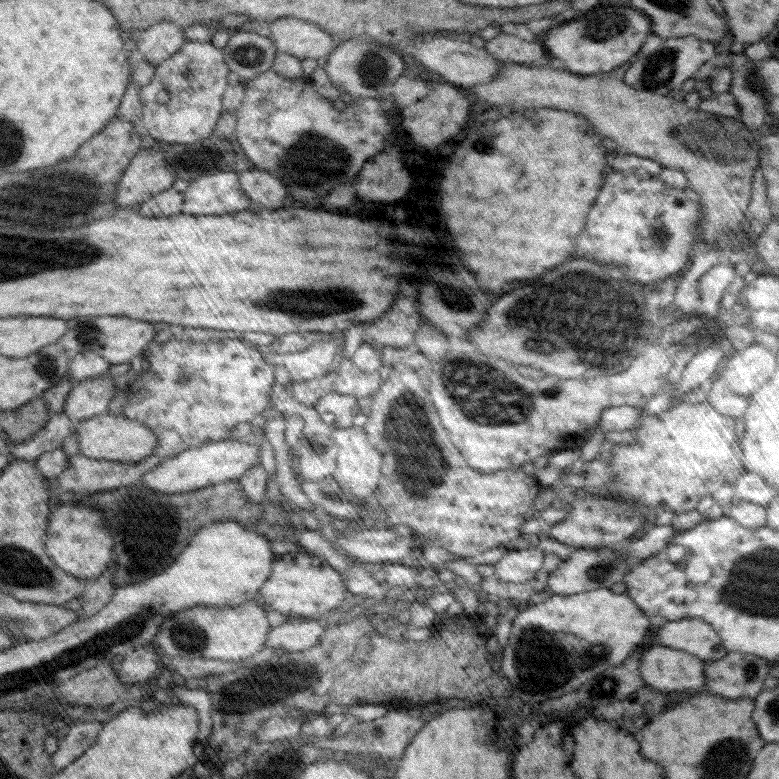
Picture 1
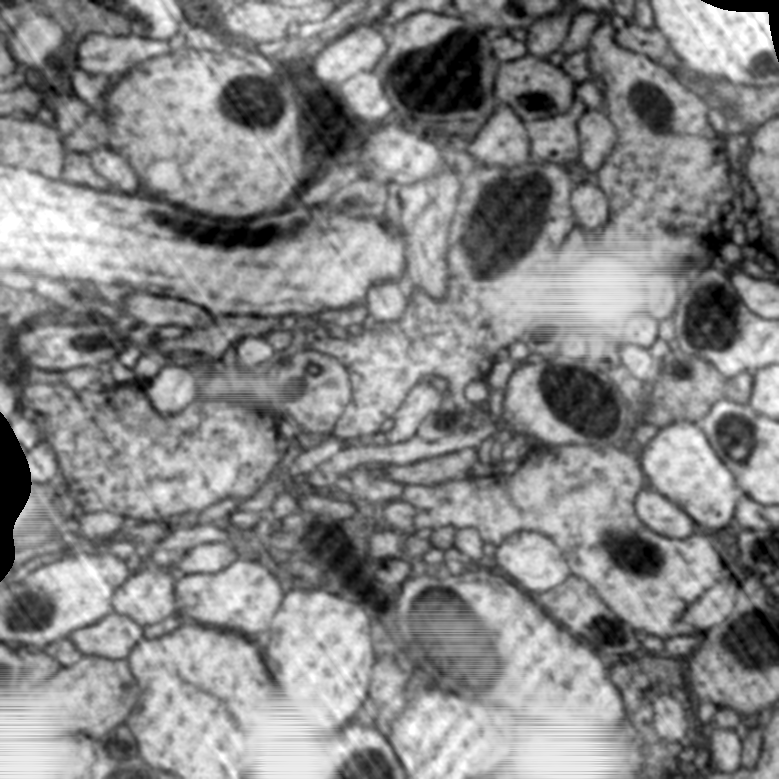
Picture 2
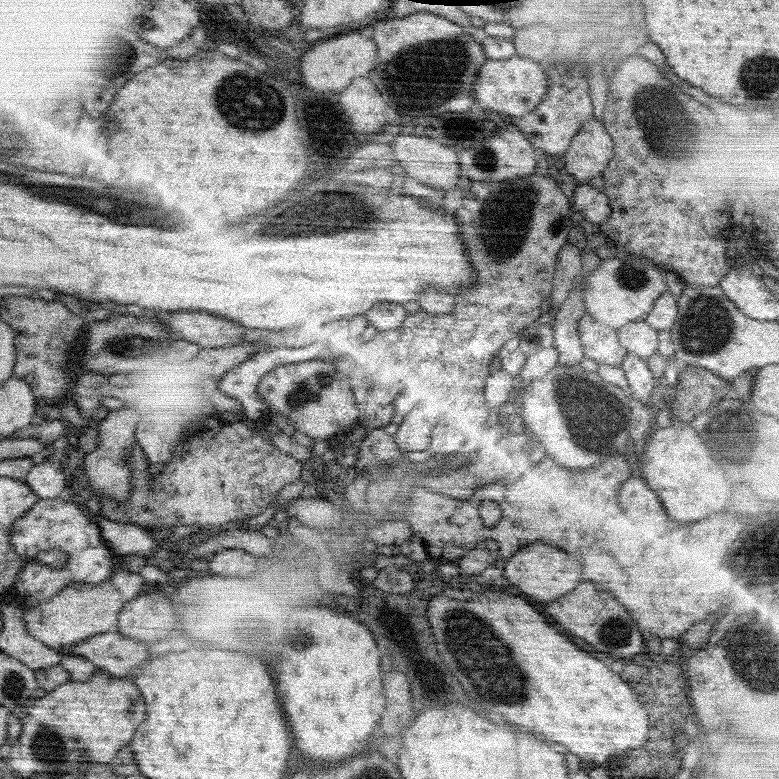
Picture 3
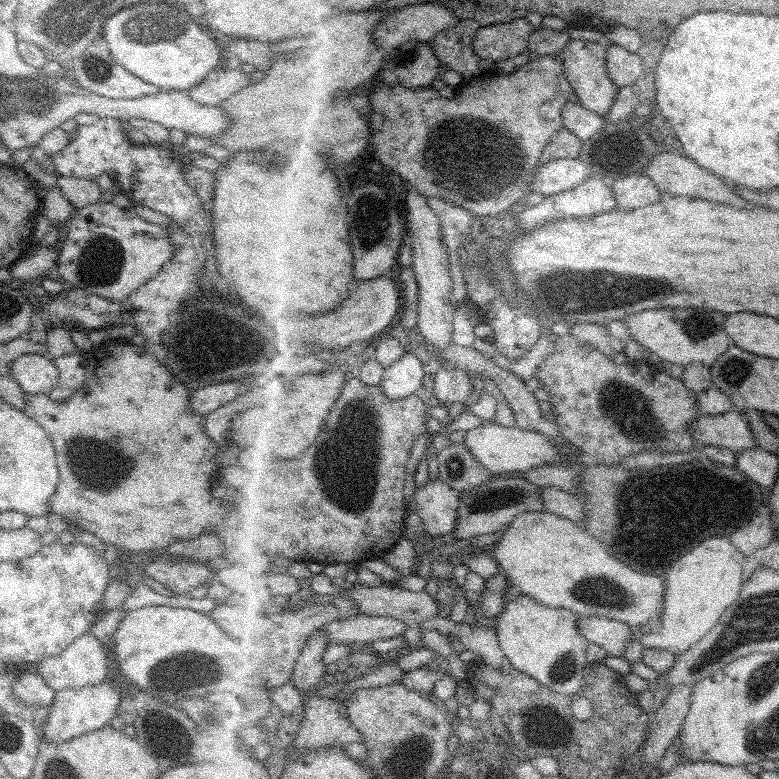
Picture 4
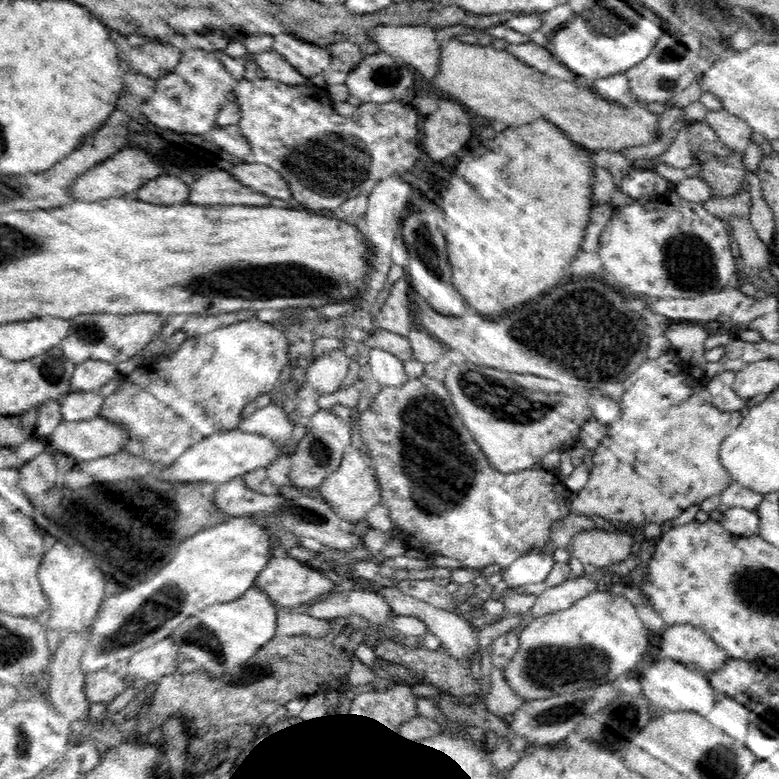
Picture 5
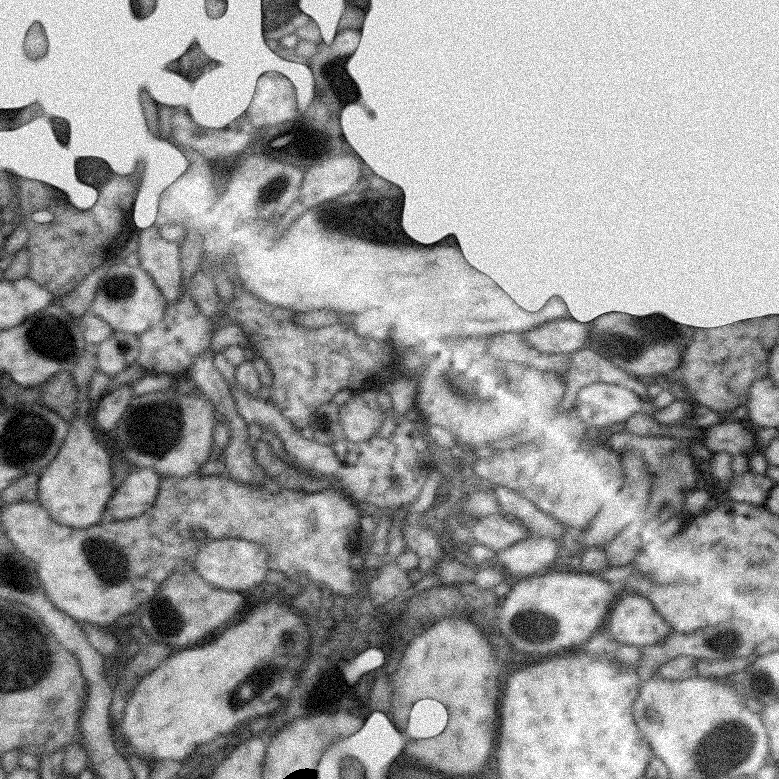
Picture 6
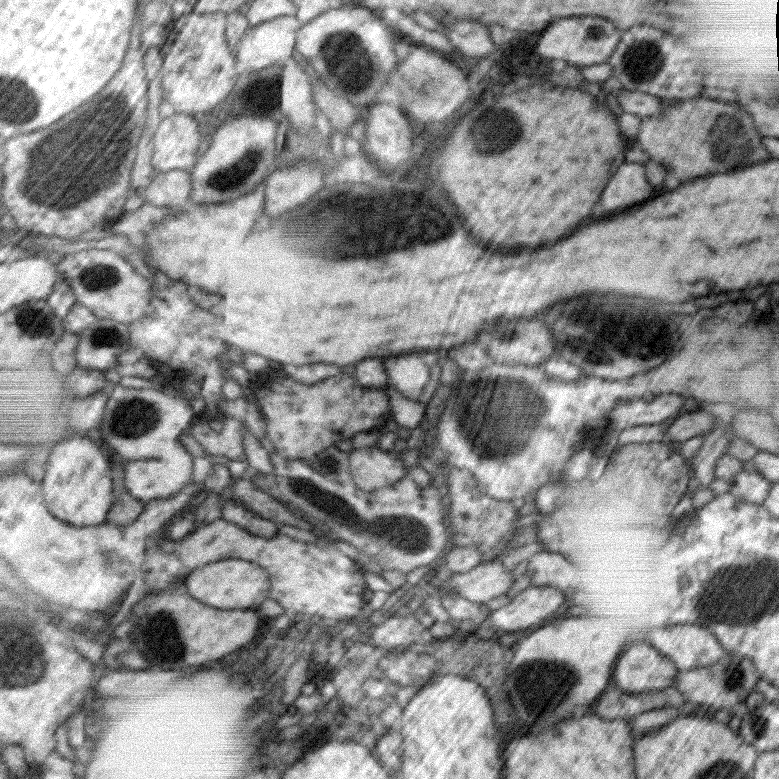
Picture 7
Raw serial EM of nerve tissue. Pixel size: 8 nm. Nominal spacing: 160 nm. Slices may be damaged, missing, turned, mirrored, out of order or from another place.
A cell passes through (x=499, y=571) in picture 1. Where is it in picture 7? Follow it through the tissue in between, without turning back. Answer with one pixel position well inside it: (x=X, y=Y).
(x=530, y=606)

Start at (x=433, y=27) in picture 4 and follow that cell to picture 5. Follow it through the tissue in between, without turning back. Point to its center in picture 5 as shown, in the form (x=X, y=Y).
(x=417, y=46)

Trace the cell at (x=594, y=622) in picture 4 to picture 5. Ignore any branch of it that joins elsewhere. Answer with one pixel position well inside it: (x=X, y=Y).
(x=154, y=662)

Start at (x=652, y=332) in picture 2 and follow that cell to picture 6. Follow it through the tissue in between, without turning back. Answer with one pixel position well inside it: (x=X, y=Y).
(x=116, y=352)

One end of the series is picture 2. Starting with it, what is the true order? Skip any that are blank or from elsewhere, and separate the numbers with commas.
2, 3, 6, 7, 1, 5, 4

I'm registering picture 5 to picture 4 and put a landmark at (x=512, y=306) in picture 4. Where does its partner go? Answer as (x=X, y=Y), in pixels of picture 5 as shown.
(x=295, y=295)

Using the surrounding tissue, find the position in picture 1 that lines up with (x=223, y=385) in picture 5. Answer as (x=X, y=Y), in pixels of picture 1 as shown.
(x=215, y=398)

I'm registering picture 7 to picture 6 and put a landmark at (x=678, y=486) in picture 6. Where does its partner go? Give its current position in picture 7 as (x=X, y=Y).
(x=677, y=480)

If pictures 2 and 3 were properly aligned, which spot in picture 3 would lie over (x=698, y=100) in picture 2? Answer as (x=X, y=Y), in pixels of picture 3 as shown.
(x=691, y=95)

